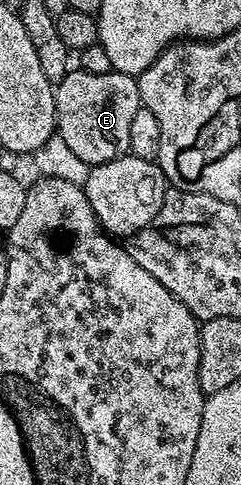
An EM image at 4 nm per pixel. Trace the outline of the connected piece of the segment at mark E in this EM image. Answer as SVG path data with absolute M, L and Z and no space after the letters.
M76 67L55 86L56 133L90 166L113 161L130 150L130 126L141 109L137 78L131 73L90 75Z

